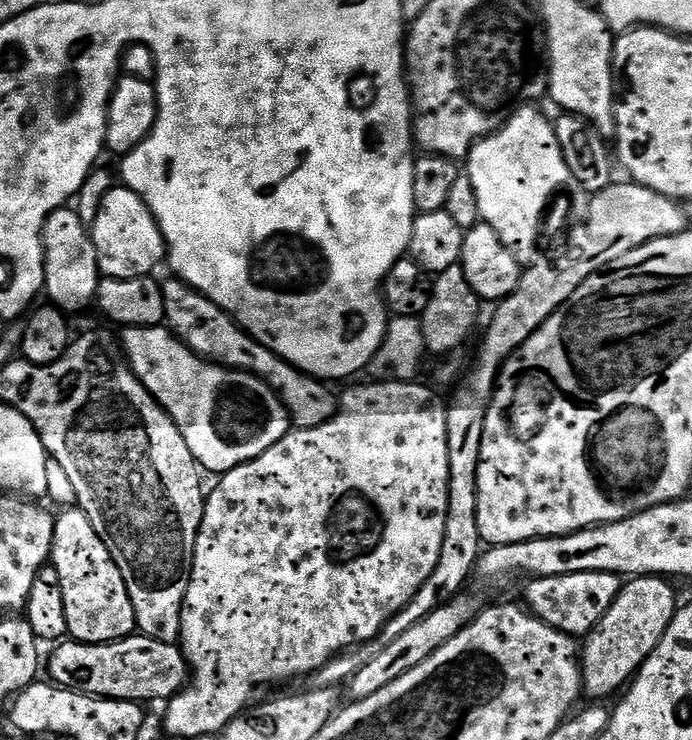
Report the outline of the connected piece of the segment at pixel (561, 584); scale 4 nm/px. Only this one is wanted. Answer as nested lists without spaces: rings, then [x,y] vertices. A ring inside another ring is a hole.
[[[579,572],[561,576],[538,576],[525,584],[528,585],[524,588],[523,603],[527,611],[554,630],[573,638],[583,638],[594,631],[606,610],[610,610],[614,598],[618,598],[622,580],[614,572]]]

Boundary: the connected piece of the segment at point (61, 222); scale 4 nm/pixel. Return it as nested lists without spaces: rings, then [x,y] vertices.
[[[71,207],[59,208],[57,212],[48,215],[48,221],[44,223],[44,292],[49,296],[51,303],[65,314],[80,312],[89,303],[95,301],[96,291],[100,289],[100,267],[96,261],[96,247],[92,241],[89,229],[80,221],[76,212],[71,212]]]

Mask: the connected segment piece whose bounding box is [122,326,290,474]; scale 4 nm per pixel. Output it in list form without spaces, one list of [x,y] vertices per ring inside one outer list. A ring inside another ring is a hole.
[[[157,326],[155,328],[130,328],[123,329],[124,340],[122,339],[122,352],[126,357],[126,363],[131,368],[132,373],[144,384],[144,388],[159,402],[160,407],[167,412],[178,426],[178,430],[182,434],[182,438],[186,438],[186,446],[190,446],[190,454],[194,454],[196,463],[200,465],[205,473],[216,472],[215,474],[223,474],[234,470],[238,466],[242,466],[246,462],[250,462],[254,458],[258,458],[258,454],[266,454],[266,450],[270,450],[270,446],[274,446],[274,442],[281,440],[284,435],[290,431],[290,417],[288,409],[285,408],[280,397],[272,391],[272,388],[264,380],[250,372],[241,372],[239,368],[226,368],[222,364],[213,364],[212,361],[204,359],[203,356],[196,355],[187,346],[183,340],[177,338],[167,327]]]

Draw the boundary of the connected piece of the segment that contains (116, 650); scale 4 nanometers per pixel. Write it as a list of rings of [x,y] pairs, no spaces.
[[[133,634],[109,644],[81,644],[79,640],[68,638],[53,648],[56,649],[46,656],[47,679],[61,688],[79,690],[86,696],[103,696],[106,700],[167,702],[177,696],[190,679],[188,664],[184,660],[184,653],[180,651],[179,643],[167,644],[149,636]]]

